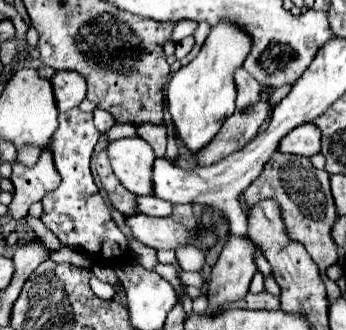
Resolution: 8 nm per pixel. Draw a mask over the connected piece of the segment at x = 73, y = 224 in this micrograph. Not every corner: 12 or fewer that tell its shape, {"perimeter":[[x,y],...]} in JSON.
{"perimeter":[[59,114],[49,146],[61,186],[41,222],[67,246],[115,264],[129,238],[115,226],[89,160],[93,114]]}

